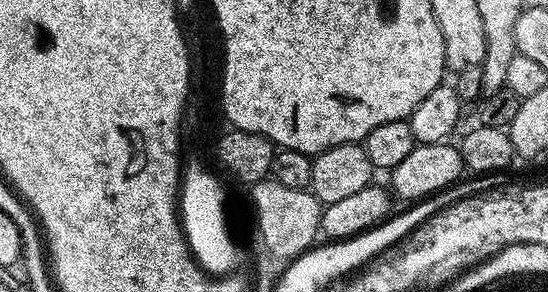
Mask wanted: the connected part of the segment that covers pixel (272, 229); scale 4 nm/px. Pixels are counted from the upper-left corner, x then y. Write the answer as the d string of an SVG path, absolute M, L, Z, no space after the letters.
M268 179L250 186L249 193L252 203L255 204L255 221L259 224L257 234L265 239L265 247L272 255L278 259L294 259L316 244L321 233L321 206L311 192L305 189L293 191L293 187L281 187L281 183Z

